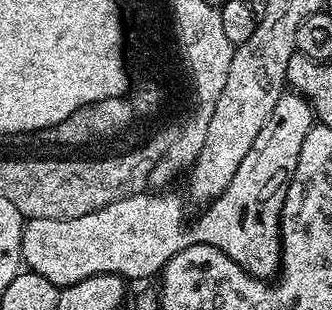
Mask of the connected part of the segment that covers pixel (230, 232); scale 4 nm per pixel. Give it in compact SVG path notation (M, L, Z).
M286 91L274 107L270 119L258 131L258 139L254 139L254 147L246 151L246 159L242 159L238 171L234 171L234 179L230 179L230 187L226 187L218 199L209 201L199 210L200 214L193 219L192 225L184 222L185 198L173 191L145 191L135 193L121 201L110 203L93 213L78 215L78 219L28 219L22 231L21 262L31 272L42 275L42 279L50 279L58 287L73 285L82 279L90 279L94 275L114 275L140 281L143 277L155 278L163 270L164 264L178 251L191 245L209 245L218 247L238 267L245 269L252 277L272 279L280 272L282 254L280 251L280 216L284 200L288 194L288 184L298 167L298 155L302 155L302 143L306 143L306 135L310 135L314 124L312 105L306 98L295 91Z

